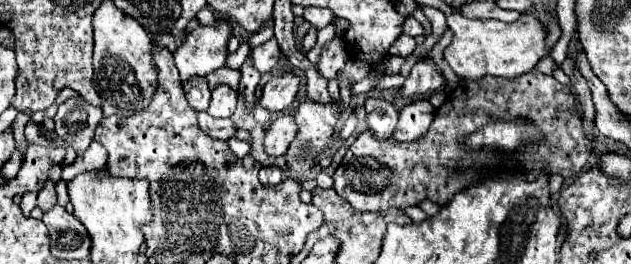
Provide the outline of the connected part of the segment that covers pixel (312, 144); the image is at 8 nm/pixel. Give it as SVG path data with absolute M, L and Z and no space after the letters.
M312 100L302 102L296 112L294 112L294 122L298 124L298 134L294 136L288 152L284 154L286 158L286 166L292 170L292 178L298 180L298 176L304 176L304 172L308 172L312 166L318 164L318 156L332 146L332 142L336 140L336 122L338 122L338 112L342 110L342 106L338 106L336 102L324 106L324 104L316 104Z

